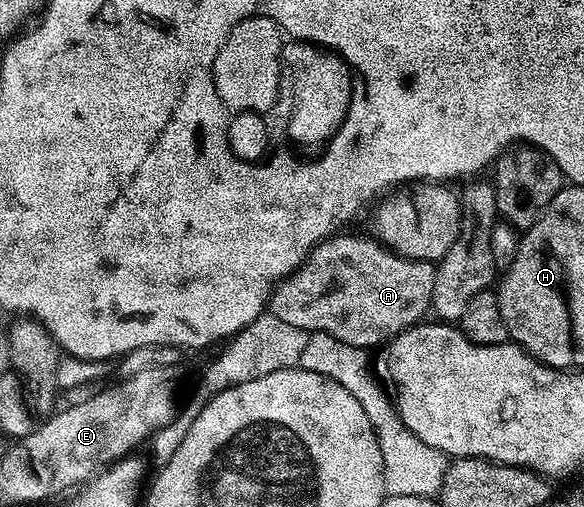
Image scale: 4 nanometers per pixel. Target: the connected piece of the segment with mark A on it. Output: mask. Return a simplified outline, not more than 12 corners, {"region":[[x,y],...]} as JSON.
{"region":[[329,236],[266,308],[372,350],[425,319],[436,270]]}

